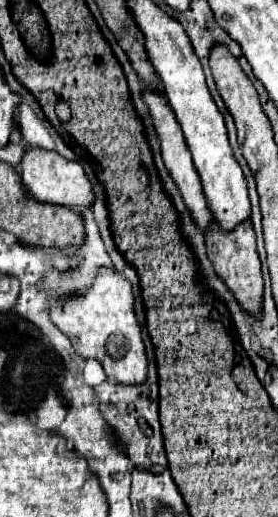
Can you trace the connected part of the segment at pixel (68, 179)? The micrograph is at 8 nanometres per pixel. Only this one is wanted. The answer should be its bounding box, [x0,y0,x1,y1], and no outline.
[20,148,92,208]

